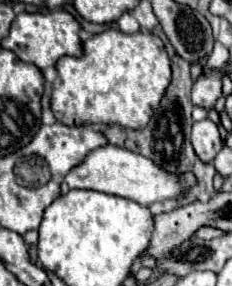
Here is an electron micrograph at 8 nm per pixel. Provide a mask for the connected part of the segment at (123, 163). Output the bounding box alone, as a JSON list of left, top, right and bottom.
[62,145,196,205]

